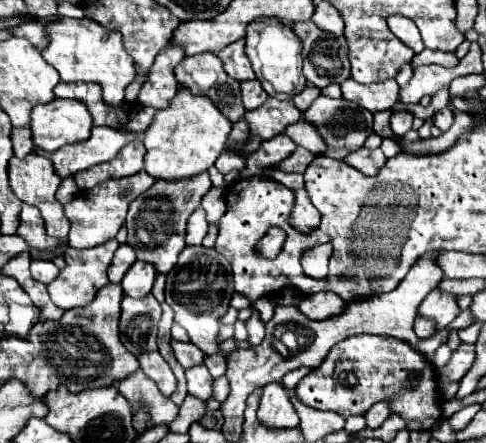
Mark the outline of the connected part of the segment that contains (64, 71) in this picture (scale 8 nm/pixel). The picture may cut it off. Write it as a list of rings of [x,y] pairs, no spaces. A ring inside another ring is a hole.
[[[60,18],[48,24],[48,50],[42,52],[44,60],[52,64],[62,82],[96,82],[102,86],[104,102],[120,106],[126,86],[136,78],[136,62],[122,46],[122,36],[114,30],[106,30],[90,18]]]

